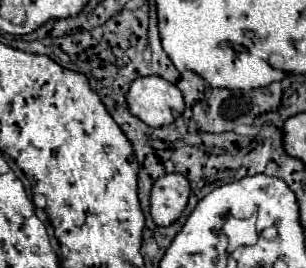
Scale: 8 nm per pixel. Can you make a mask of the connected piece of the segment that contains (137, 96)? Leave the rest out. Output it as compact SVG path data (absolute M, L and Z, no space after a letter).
M139 77L127 93L129 111L151 127L173 123L183 111L185 101L181 91L163 77Z

